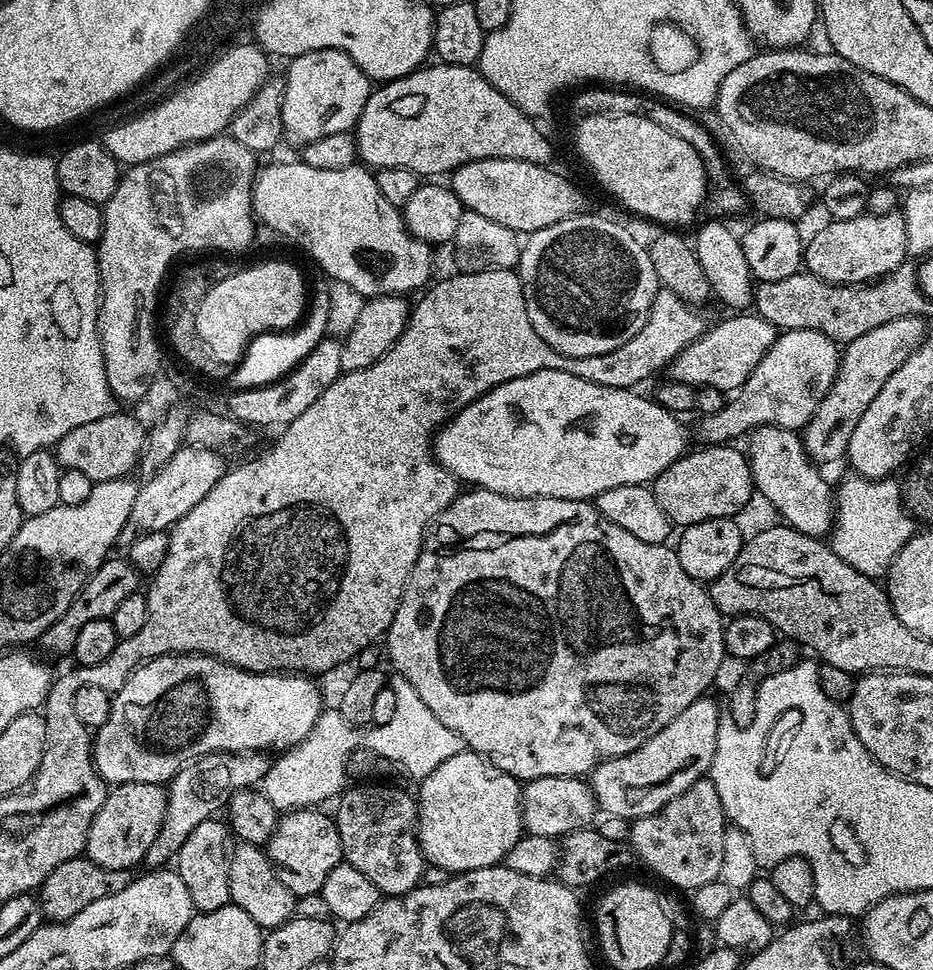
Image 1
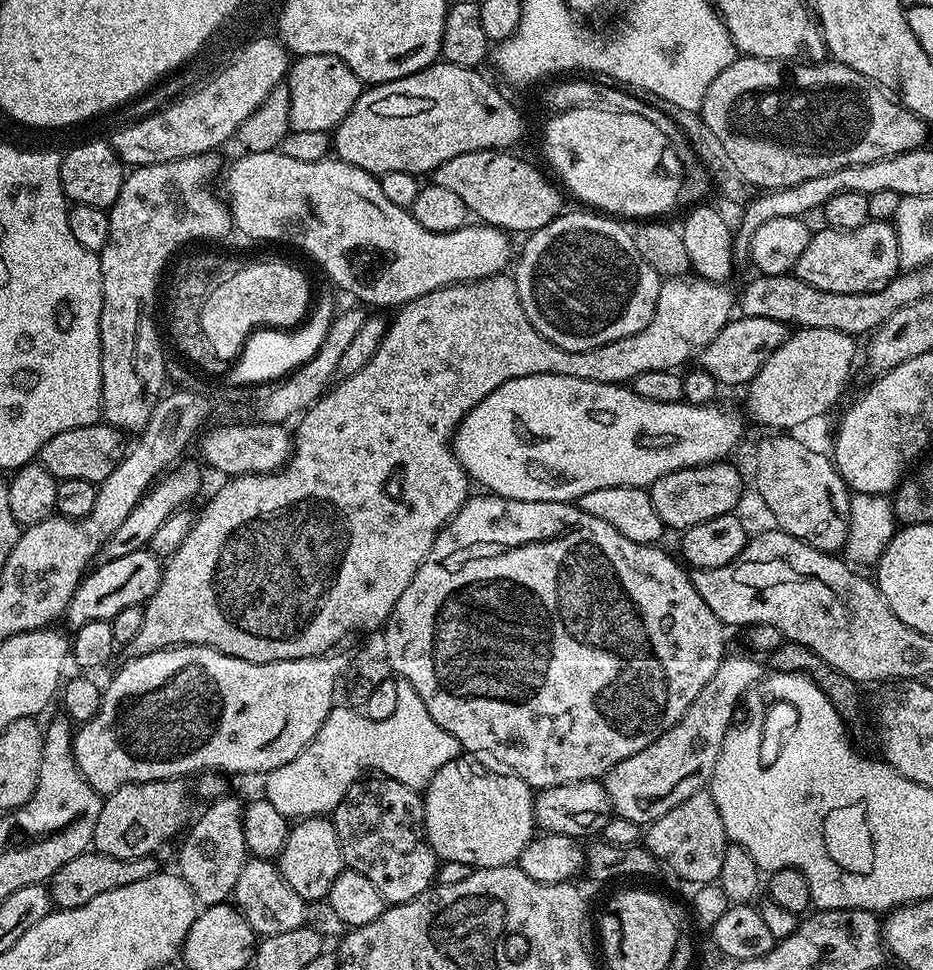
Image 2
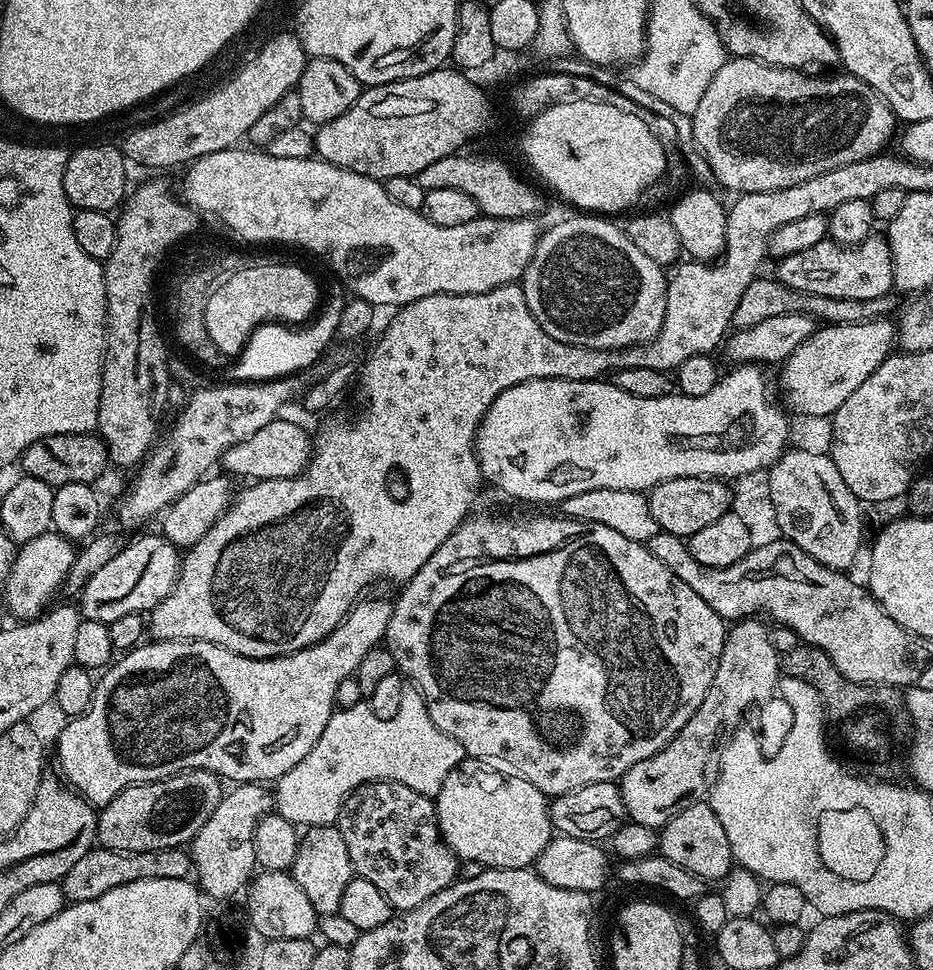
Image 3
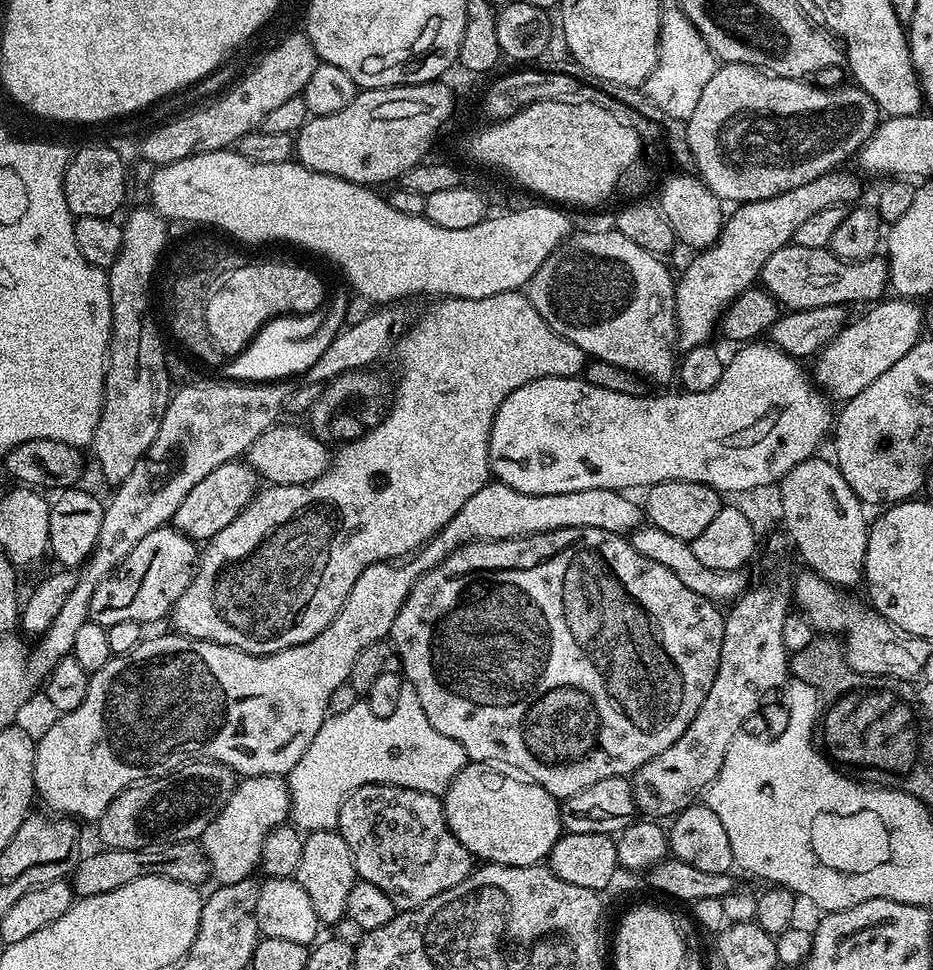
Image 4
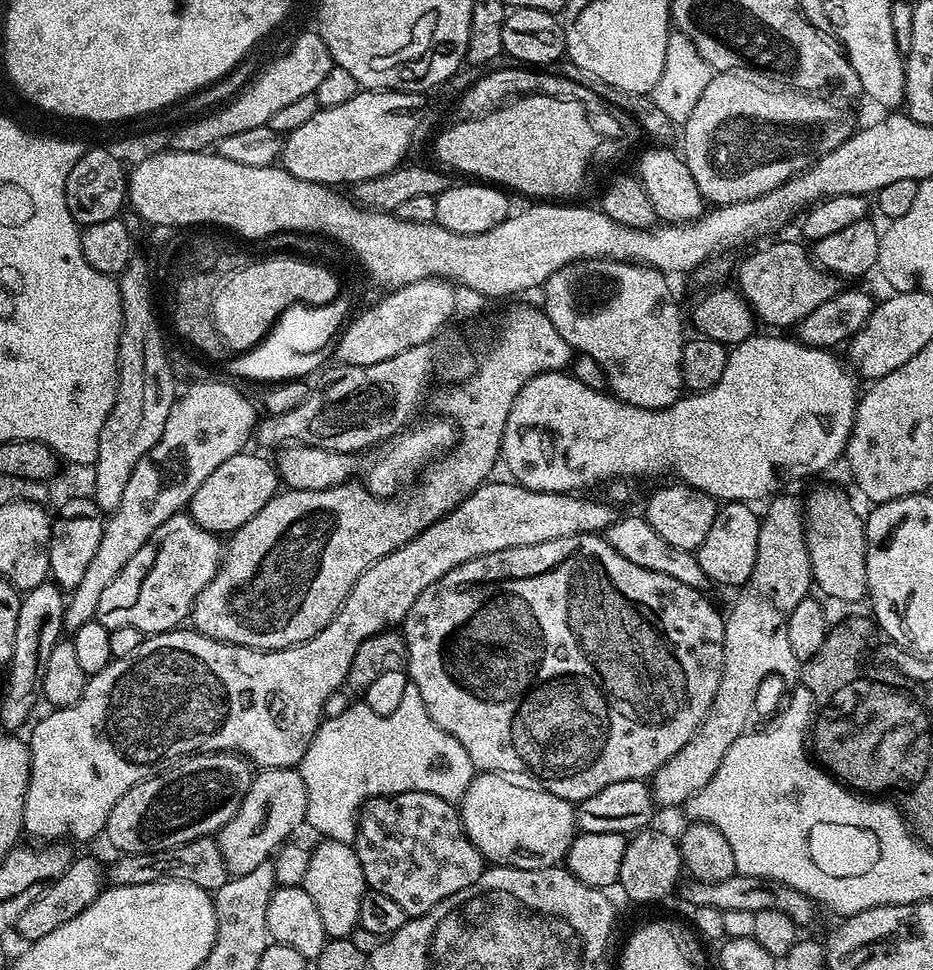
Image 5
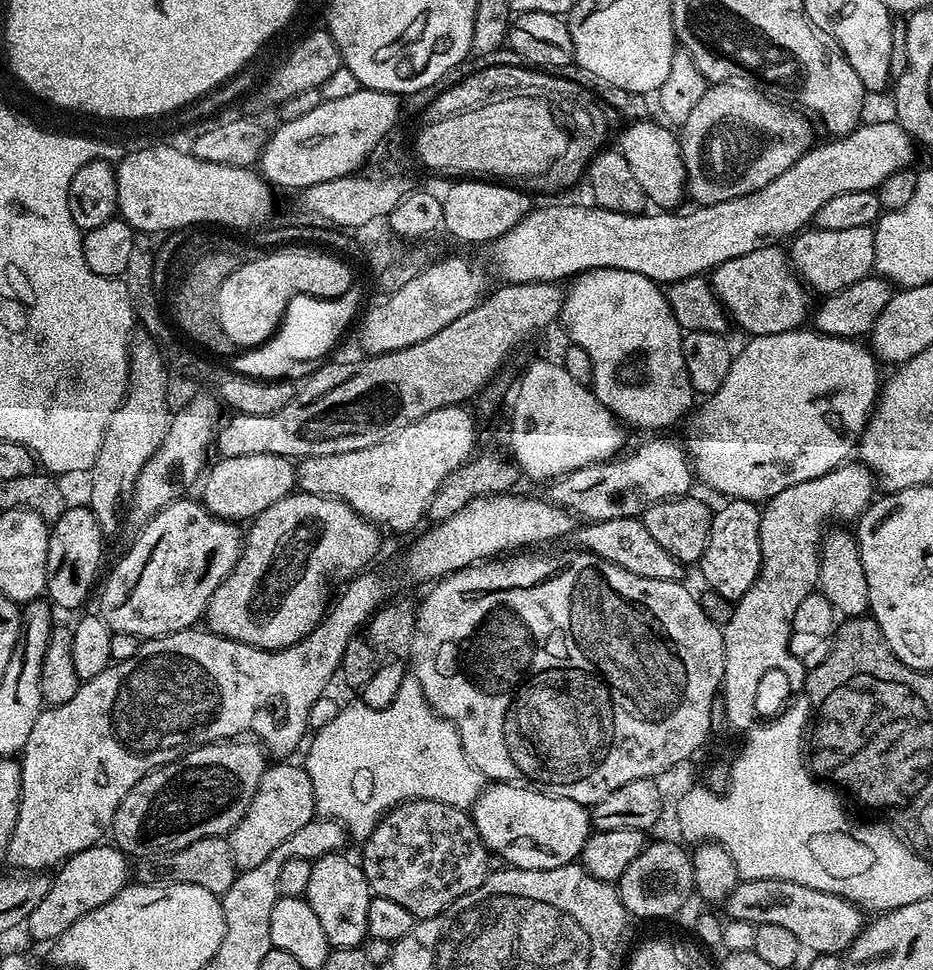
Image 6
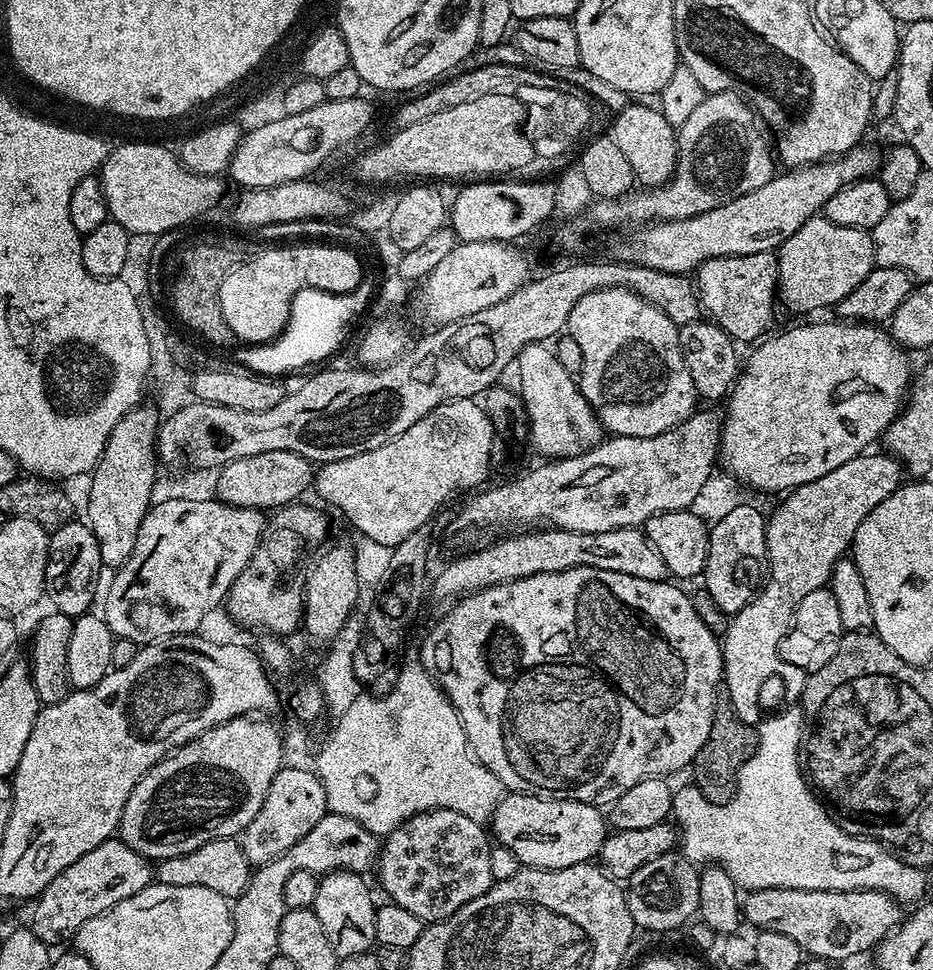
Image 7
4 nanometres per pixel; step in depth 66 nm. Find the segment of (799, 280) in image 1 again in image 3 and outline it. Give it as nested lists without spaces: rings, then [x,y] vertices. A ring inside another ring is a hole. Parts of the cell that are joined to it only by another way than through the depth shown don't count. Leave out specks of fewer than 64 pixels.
[[[759,276],[746,288],[742,299],[738,302],[738,307],[732,319],[735,329],[753,328],[763,321],[772,317],[781,317],[784,313],[806,313],[812,319],[829,324],[859,324],[862,321],[881,319],[894,306],[893,297],[889,295],[882,298],[856,300],[825,298],[821,295],[806,295],[805,292],[794,291],[786,287],[784,283],[775,277]]]

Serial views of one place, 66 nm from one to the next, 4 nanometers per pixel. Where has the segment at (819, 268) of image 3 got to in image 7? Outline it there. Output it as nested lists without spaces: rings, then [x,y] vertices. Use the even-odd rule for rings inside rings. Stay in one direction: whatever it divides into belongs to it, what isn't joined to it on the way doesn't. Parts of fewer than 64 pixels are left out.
[[[759,252],[710,258],[702,262],[694,273],[694,287],[703,315],[733,340],[741,345],[748,343],[751,345],[769,331],[767,328],[771,326],[772,319],[776,316],[777,278],[776,256],[771,252]]]

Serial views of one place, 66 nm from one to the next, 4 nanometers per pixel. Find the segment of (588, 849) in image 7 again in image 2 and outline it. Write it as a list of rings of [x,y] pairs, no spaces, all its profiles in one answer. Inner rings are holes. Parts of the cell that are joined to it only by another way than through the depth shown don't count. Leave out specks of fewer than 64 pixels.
[[[475,754],[458,755],[450,762],[446,762],[446,766],[442,766],[442,770],[434,774],[428,787],[423,789],[424,834],[428,838],[429,846],[436,851],[441,861],[472,864],[468,866],[473,869],[506,868],[519,861],[522,850],[526,850],[532,837],[537,835],[538,825],[532,805],[534,789],[522,778],[513,776],[507,770],[487,766],[492,767]]]

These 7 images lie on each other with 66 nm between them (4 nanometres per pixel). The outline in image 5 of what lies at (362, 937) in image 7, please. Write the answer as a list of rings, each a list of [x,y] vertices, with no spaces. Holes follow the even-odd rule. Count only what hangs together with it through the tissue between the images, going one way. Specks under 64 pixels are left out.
[[[327,838],[319,842],[321,844],[316,849],[308,852],[306,878],[302,887],[306,894],[310,894],[314,906],[318,906],[325,937],[348,938],[360,922],[358,909],[362,906],[362,898],[366,891],[362,866],[352,844],[343,844]]]

